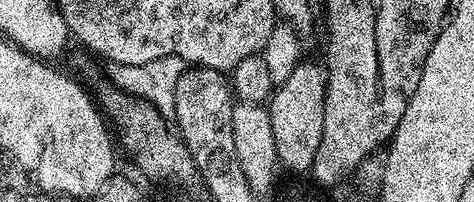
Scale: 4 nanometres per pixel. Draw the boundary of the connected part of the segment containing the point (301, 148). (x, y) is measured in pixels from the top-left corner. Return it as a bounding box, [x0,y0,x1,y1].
[267,59,327,174]

